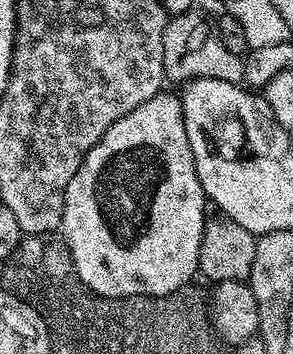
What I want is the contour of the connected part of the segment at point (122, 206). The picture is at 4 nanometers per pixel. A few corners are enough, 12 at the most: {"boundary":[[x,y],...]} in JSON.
{"boundary":[[182,98],[116,119],[66,188],[90,292],[198,273],[208,198]]}

